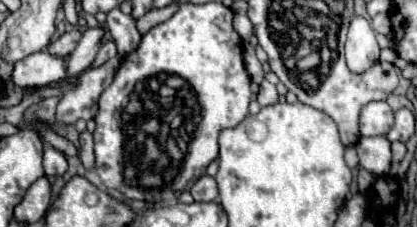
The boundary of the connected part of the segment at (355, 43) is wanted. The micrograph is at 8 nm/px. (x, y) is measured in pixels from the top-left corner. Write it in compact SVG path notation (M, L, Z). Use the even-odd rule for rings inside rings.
M353 17L347 43L345 43L347 67L351 73L365 73L379 61L379 45L375 39L375 31L363 17Z

